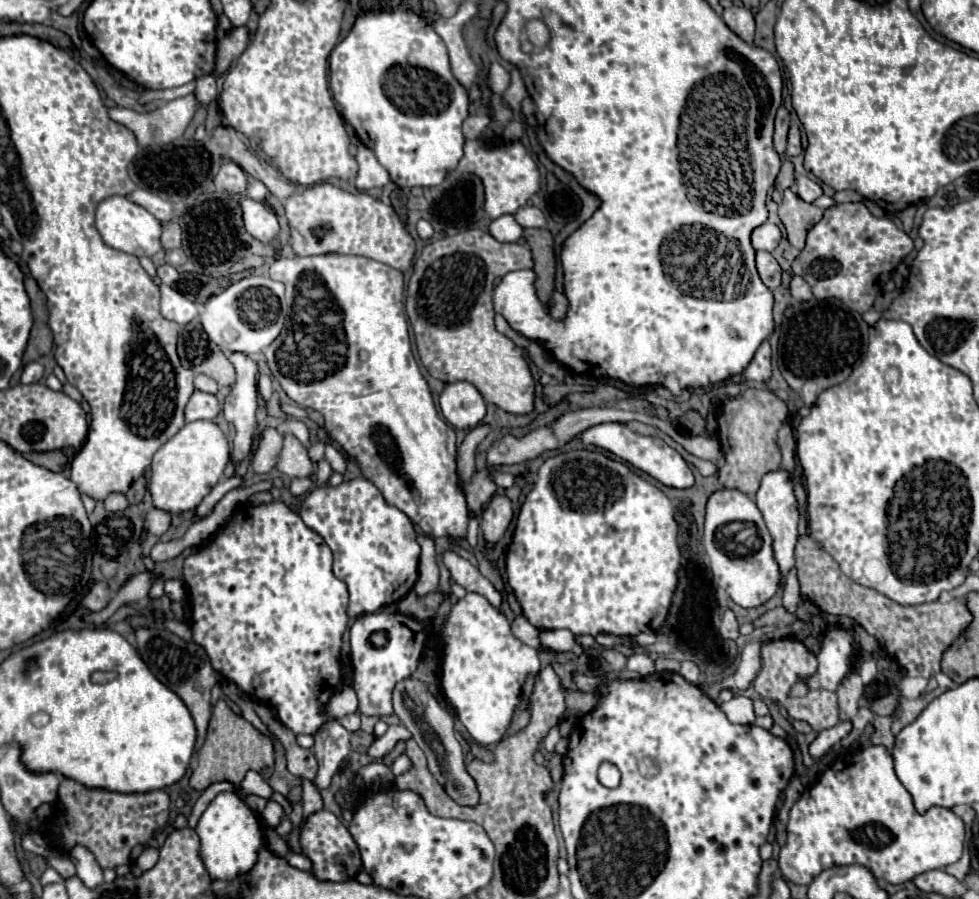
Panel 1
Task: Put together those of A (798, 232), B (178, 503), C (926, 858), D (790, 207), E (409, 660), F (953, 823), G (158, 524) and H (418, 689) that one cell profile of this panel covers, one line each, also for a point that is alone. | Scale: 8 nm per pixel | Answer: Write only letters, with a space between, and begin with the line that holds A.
A D
B
C F
E
G
H

